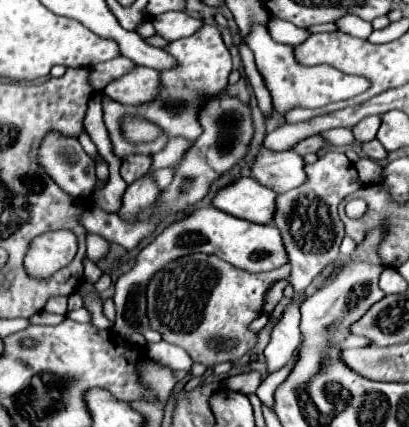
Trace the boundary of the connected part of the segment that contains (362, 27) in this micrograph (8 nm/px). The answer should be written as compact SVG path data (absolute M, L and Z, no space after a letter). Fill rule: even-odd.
M343 16L341 20L337 20L337 26L341 32L347 32L355 38L369 38L369 34L373 32L373 26L357 16Z

